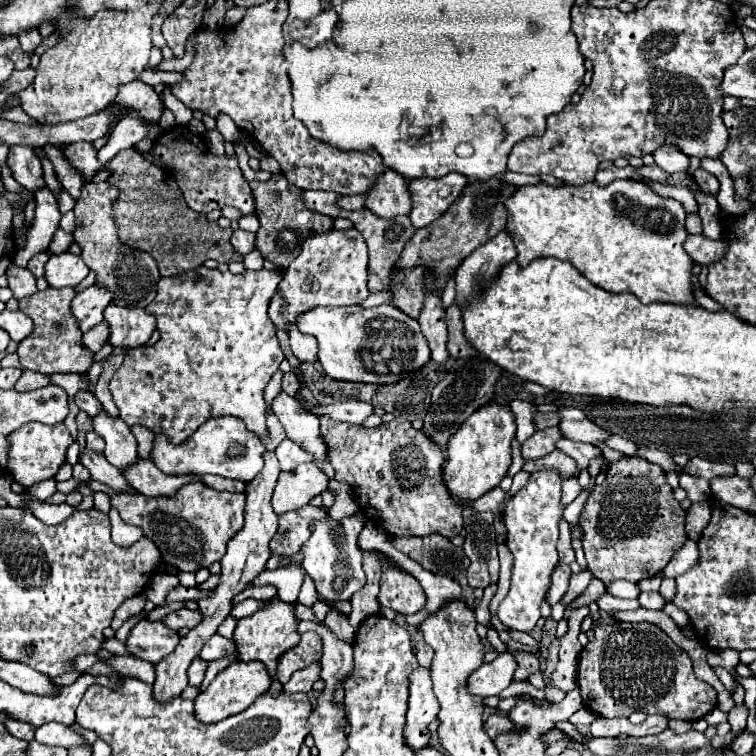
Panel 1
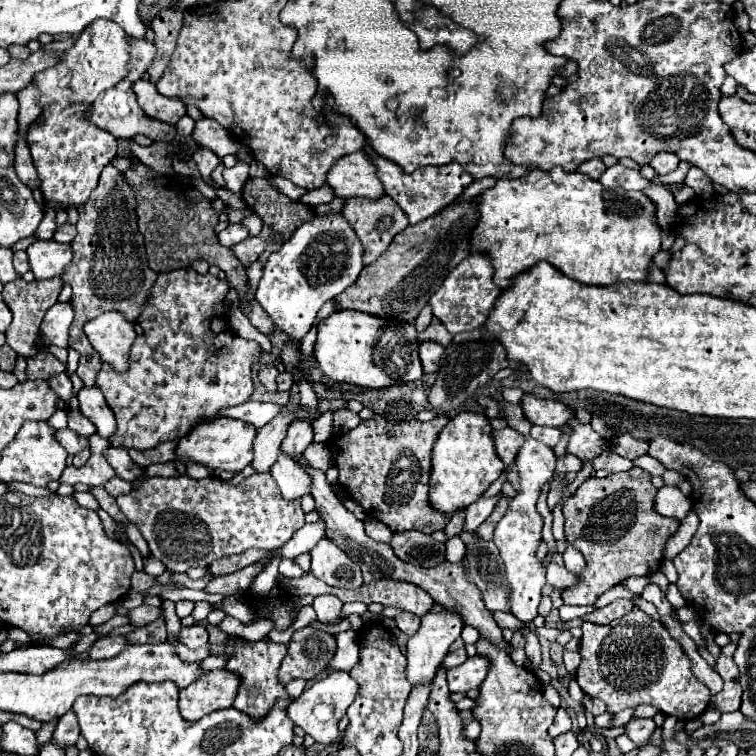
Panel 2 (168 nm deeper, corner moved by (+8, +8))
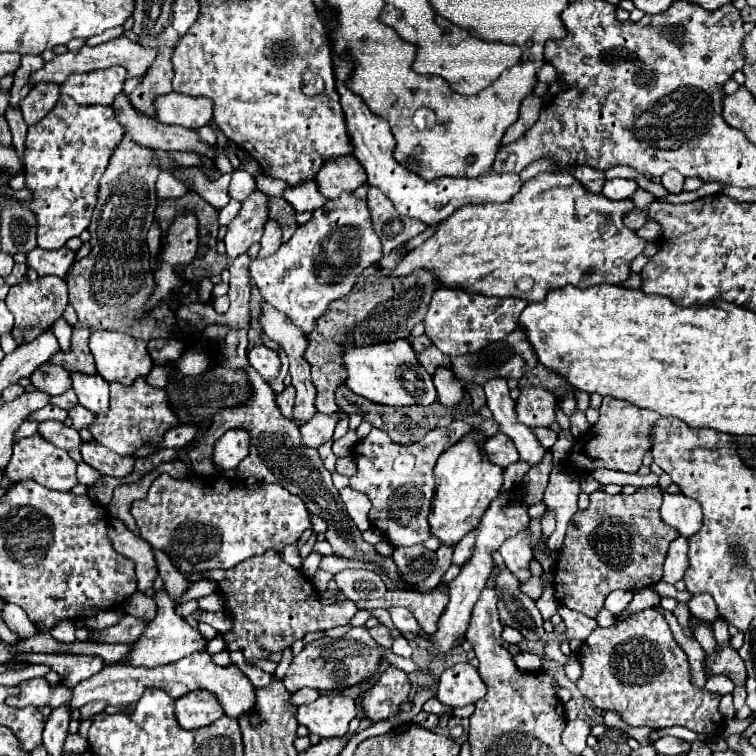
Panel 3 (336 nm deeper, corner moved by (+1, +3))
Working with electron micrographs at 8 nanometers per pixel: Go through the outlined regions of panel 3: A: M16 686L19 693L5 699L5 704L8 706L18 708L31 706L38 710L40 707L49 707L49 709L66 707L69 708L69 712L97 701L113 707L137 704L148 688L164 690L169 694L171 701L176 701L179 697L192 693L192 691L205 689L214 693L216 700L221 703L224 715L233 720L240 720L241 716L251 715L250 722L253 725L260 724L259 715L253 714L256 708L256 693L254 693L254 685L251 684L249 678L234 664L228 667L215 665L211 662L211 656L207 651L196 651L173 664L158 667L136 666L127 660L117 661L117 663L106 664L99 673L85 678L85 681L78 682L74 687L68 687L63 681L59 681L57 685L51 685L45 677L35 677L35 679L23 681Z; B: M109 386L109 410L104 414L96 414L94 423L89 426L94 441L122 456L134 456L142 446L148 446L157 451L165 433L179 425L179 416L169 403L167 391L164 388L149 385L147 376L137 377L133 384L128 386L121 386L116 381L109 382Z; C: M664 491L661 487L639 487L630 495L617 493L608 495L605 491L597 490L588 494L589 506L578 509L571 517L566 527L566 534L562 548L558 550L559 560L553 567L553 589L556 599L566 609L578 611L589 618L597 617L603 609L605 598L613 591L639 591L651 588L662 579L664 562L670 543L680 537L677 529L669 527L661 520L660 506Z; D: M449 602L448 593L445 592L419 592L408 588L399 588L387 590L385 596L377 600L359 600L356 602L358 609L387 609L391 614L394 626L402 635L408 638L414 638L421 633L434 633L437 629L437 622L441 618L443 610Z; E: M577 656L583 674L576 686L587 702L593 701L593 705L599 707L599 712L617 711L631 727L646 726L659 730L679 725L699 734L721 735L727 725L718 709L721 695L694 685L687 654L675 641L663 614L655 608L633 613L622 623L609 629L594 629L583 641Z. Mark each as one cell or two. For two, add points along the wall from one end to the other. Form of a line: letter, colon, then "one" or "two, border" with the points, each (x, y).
A: one
B: one
C: one
D: two, border (387, 609), (398, 605), (404, 606), (413, 615), (422, 630)
E: one

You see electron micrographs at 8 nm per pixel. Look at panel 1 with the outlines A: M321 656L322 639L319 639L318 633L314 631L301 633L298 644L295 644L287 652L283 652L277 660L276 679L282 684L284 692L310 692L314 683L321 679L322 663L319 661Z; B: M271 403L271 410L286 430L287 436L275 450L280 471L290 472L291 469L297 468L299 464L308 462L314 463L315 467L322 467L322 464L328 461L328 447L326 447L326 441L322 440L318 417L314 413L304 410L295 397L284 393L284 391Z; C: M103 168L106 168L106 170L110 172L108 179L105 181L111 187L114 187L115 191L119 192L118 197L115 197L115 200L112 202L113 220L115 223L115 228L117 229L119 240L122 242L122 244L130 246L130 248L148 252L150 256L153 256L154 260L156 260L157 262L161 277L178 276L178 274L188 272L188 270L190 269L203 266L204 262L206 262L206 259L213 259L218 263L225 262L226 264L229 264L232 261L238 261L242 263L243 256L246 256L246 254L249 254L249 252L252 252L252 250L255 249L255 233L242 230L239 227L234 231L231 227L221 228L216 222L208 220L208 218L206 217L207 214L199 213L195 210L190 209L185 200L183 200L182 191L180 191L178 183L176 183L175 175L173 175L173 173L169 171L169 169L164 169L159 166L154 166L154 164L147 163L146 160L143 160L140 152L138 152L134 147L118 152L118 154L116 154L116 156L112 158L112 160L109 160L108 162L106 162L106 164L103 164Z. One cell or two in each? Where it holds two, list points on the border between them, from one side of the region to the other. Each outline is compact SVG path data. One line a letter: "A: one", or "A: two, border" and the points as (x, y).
A: two, border (318, 661), (315, 660), (294, 671), (282, 685)
B: two, border (287, 437), (297, 443), (310, 456), (311, 461)
C: two, border (233, 231), (229, 237), (229, 243), (242, 256)

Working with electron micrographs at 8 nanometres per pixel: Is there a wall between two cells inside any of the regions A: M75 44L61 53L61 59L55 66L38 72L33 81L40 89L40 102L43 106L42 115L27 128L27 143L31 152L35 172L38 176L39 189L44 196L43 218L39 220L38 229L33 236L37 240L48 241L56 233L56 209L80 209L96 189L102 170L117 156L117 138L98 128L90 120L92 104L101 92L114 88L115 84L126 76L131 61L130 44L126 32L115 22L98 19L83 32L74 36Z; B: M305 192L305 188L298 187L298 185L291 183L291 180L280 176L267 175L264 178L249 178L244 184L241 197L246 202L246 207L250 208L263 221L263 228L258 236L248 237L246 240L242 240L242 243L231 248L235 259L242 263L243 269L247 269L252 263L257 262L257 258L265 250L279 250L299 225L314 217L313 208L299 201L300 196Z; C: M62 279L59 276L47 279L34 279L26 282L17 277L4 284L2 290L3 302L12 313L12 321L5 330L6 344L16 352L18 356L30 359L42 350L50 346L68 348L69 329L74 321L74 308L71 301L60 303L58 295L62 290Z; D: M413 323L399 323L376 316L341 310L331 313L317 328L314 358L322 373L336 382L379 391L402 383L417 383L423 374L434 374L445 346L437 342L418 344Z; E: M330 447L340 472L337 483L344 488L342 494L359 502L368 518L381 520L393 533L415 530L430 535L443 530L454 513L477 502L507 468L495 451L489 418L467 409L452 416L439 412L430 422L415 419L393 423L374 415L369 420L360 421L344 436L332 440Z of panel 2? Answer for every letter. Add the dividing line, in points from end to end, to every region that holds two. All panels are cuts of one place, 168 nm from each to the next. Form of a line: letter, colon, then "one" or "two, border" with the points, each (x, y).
A: two, border (91, 104), (73, 102), (63, 105), (53, 102), (49, 106), (43, 107)
B: two, border (267, 177), (266, 179), (271, 185), (298, 201)
C: two, border (57, 300), (45, 313), (38, 327), (36, 345), (41, 350)
D: two, border (419, 345), (418, 357), (423, 373)
E: two, border (450, 416), (431, 447), (427, 482), (429, 503), (434, 509), (449, 517)

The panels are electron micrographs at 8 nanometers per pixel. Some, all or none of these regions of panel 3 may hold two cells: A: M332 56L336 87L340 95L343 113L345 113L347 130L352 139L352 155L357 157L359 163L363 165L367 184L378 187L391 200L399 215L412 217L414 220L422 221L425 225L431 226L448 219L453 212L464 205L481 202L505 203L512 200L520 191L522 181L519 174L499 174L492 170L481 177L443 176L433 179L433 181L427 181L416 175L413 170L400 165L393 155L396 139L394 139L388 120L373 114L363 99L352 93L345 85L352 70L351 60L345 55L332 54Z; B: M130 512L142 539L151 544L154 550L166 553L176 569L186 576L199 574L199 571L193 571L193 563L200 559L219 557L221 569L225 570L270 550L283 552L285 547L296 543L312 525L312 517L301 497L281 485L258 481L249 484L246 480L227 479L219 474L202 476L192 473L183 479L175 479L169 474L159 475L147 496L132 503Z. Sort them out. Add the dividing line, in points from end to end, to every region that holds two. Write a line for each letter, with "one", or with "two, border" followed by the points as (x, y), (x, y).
A: one
B: one

